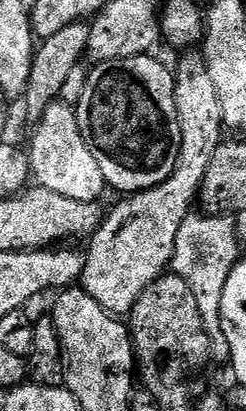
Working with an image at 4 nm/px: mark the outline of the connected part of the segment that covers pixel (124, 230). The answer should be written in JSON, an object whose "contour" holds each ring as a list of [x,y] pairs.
{"contour":[[[186,50],[179,56],[182,57],[178,60],[178,68],[173,69],[174,97],[182,131],[182,145],[176,170],[164,182],[160,182],[160,186],[119,199],[122,201],[111,212],[109,209],[97,232],[89,237],[90,252],[85,253],[86,265],[82,271],[80,286],[85,292],[92,294],[92,298],[96,298],[96,302],[100,302],[104,310],[114,313],[119,318],[130,314],[141,295],[171,267],[176,250],[176,234],[180,234],[184,218],[191,215],[193,208],[190,207],[199,199],[202,183],[208,174],[208,168],[212,166],[212,158],[216,158],[216,150],[224,139],[224,110],[220,108],[220,94],[216,92],[216,82],[208,72],[206,60],[198,50]]]}

